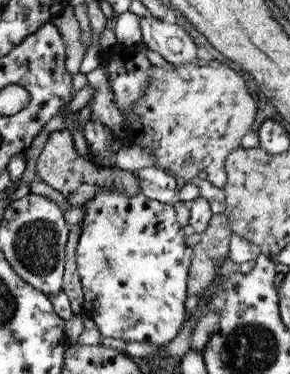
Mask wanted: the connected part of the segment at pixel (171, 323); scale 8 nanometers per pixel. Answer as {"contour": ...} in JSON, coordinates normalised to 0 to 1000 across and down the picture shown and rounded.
{"contour":[[[390,500],[352,503],[283,545],[290,583],[259,660],[266,738],[286,783],[286,837],[321,856],[348,898],[448,914],[559,922],[590,909],[655,848],[631,821],[662,660],[638,655],[641,607],[607,599],[590,548],[500,529],[486,516],[424,524]]]}

